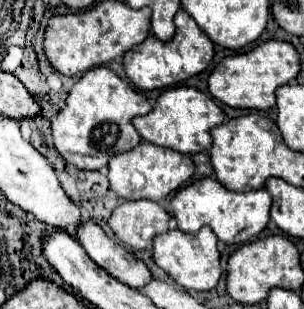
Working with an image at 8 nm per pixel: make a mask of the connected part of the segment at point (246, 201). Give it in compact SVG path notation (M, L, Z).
M204 177L176 191L170 205L172 205L174 219L178 221L178 227L182 231L196 233L200 227L208 225L222 243L236 245L236 243L246 243L254 239L266 227L270 219L268 213L270 213L272 199L266 189L240 193L240 191L226 189L212 177Z

